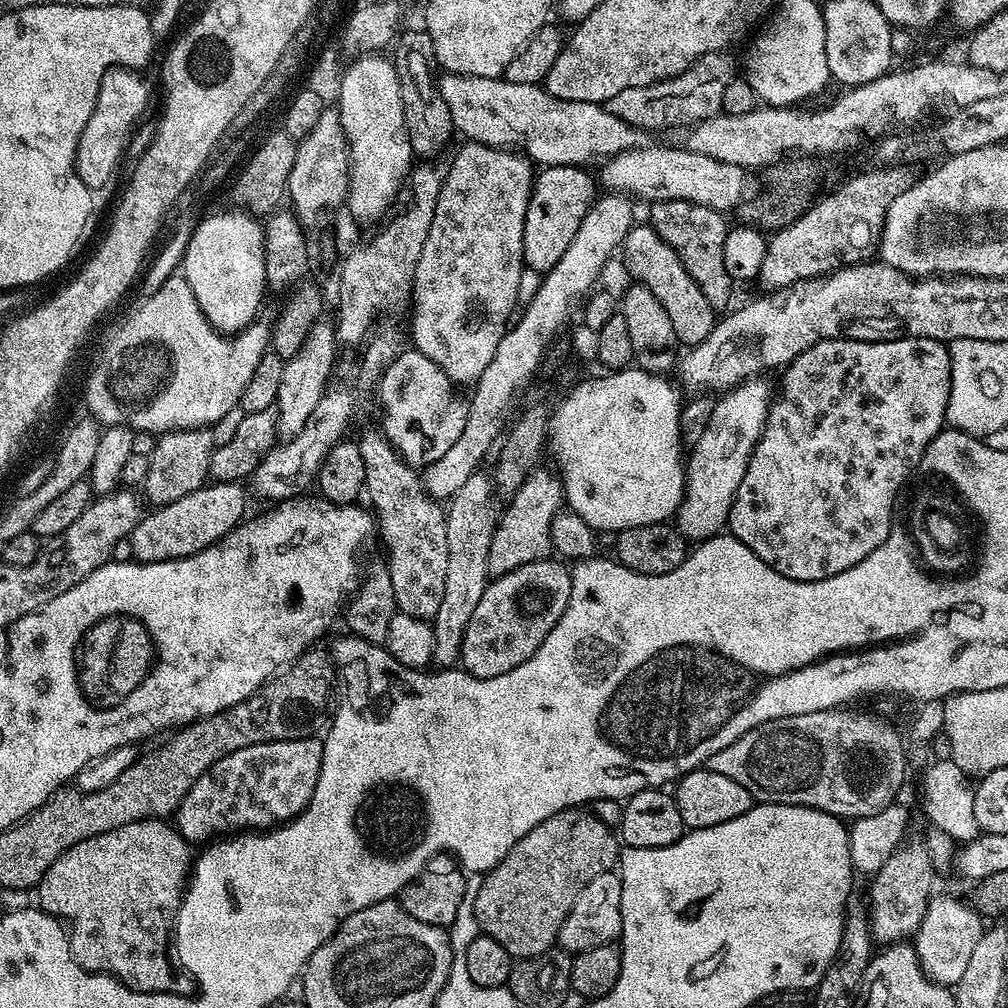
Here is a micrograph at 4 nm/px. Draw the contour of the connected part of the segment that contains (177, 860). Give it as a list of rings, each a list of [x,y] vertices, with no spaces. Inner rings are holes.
[[[163,819],[139,820],[130,822],[130,826],[118,826],[118,830],[106,830],[106,834],[70,846],[70,850],[46,870],[38,885],[39,907],[57,920],[66,922],[70,950],[87,972],[112,976],[139,992],[173,991],[170,933],[192,871],[192,848],[184,835]]]

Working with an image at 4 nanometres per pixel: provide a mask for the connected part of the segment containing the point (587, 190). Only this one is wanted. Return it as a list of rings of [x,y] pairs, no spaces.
[[[567,164],[544,168],[535,173],[532,181],[532,197],[526,206],[526,226],[522,234],[524,262],[529,269],[537,274],[549,272],[566,254],[574,234],[578,234],[578,226],[582,226],[582,218],[592,208],[592,201],[597,199],[598,184],[595,179],[587,176],[580,166]]]

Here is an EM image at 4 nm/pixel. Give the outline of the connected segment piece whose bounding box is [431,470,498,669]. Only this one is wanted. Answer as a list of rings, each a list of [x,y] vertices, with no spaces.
[[[478,470],[453,494],[446,504],[446,590],[442,594],[442,606],[431,621],[434,630],[434,654],[432,664],[441,669],[451,668],[460,659],[462,634],[466,630],[466,622],[470,614],[474,614],[478,606],[478,598],[488,589],[488,559],[490,558],[490,542],[496,529],[498,519],[497,497],[494,495],[494,484]]]

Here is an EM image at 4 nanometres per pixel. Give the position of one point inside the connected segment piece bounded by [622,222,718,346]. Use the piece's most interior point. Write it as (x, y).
(651, 263)

